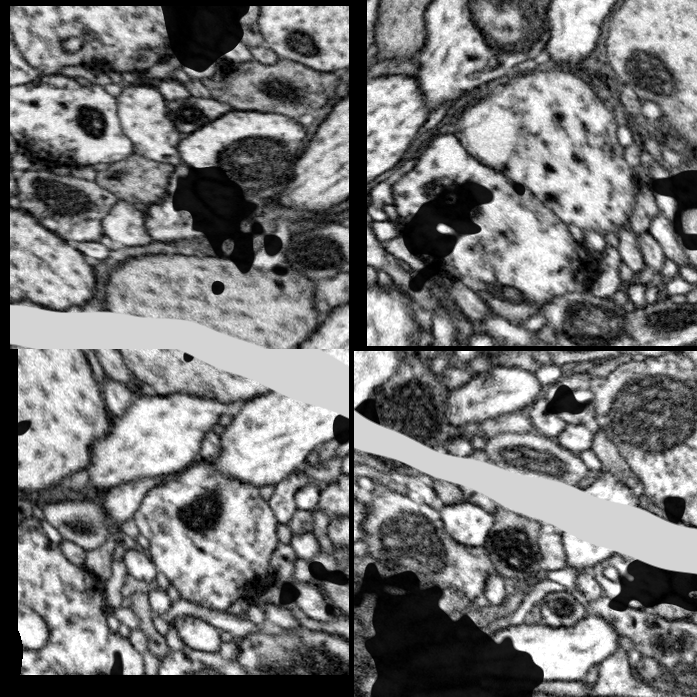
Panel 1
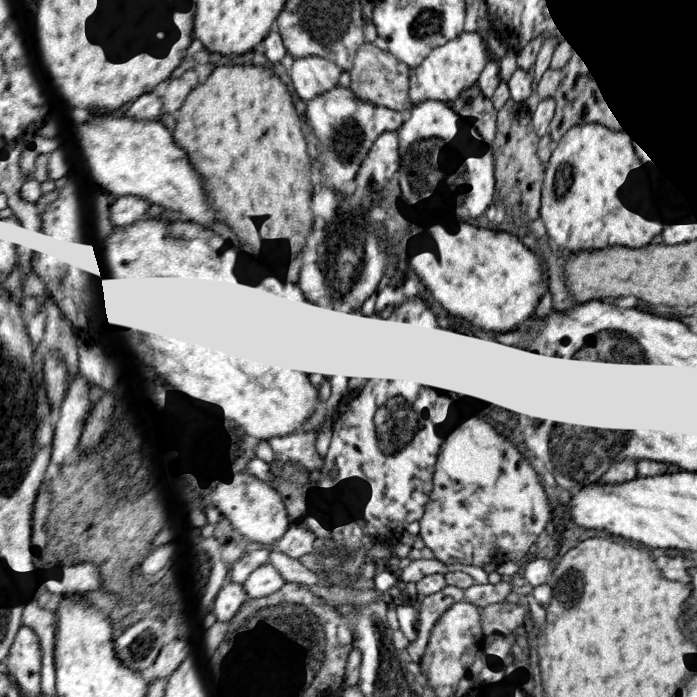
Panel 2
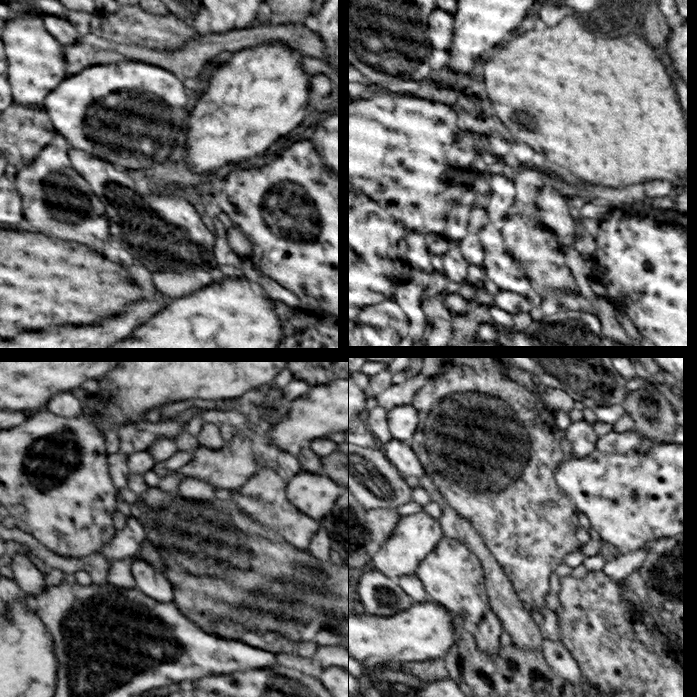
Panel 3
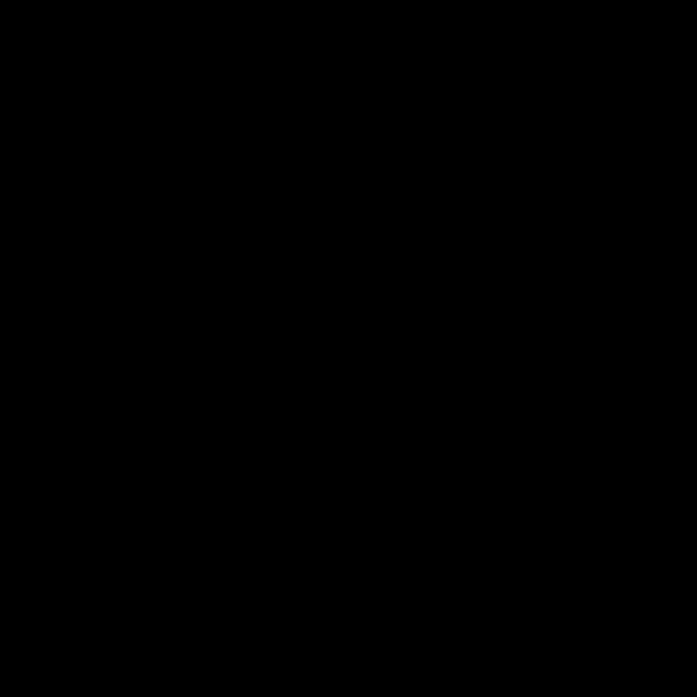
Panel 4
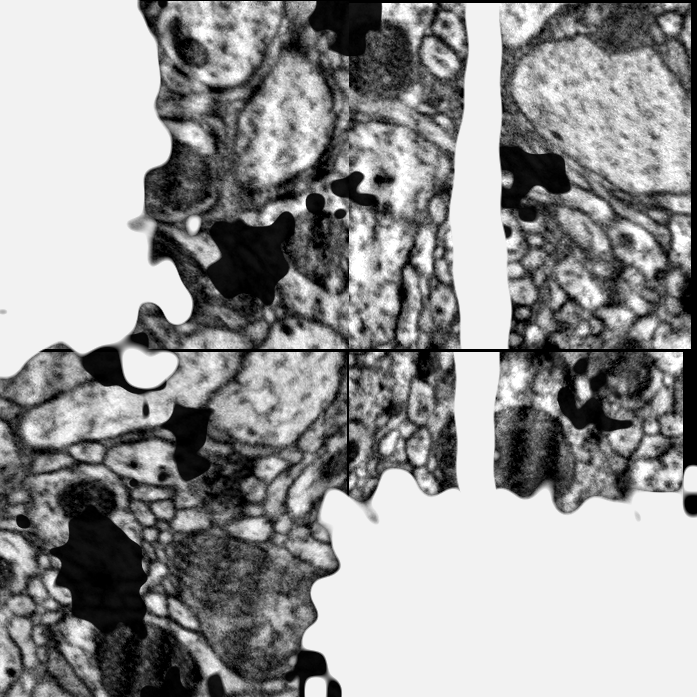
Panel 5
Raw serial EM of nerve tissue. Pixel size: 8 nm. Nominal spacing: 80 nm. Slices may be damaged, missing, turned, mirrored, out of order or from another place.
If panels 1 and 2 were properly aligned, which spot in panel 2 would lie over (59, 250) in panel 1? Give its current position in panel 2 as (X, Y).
(264, 18)

